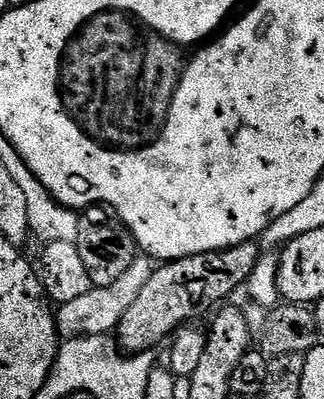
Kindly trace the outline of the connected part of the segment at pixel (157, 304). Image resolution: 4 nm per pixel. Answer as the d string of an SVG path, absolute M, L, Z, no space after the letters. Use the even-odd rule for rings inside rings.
M250 241L243 242L241 246L211 250L157 265L150 280L146 280L146 288L142 288L126 316L122 316L118 327L119 349L128 354L143 354L155 351L159 342L167 343L181 326L196 320L199 314L207 315L213 308L231 299L228 297L247 283L261 253L261 247Z

